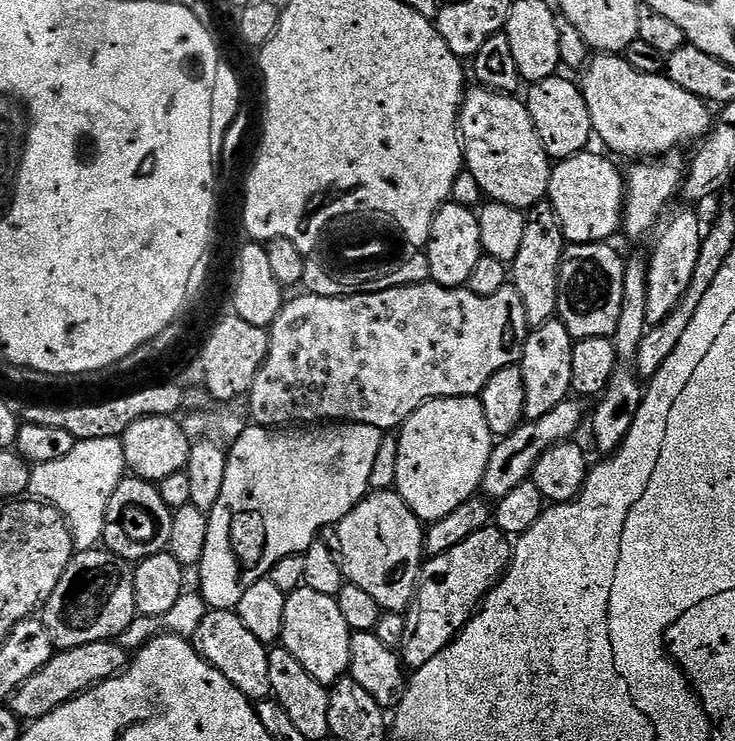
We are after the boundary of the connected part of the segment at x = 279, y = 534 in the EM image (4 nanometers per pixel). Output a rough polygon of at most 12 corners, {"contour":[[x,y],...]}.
{"contour":[[248,426],[198,566],[232,610],[370,491],[385,433]]}

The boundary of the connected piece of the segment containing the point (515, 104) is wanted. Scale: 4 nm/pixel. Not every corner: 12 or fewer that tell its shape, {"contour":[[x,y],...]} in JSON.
{"contour":[[469,87],[466,171],[498,204],[531,210],[554,164],[527,103]]}

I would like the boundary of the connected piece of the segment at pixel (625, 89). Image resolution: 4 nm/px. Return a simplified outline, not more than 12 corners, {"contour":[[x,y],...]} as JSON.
{"contour":[[623,55],[582,76],[609,153],[663,158],[712,127],[705,100]]}

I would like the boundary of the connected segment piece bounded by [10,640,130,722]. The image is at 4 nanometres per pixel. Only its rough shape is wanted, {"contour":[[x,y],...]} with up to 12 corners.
{"contour":[[115,640],[57,651],[10,707],[41,720],[113,680],[130,652]]}

